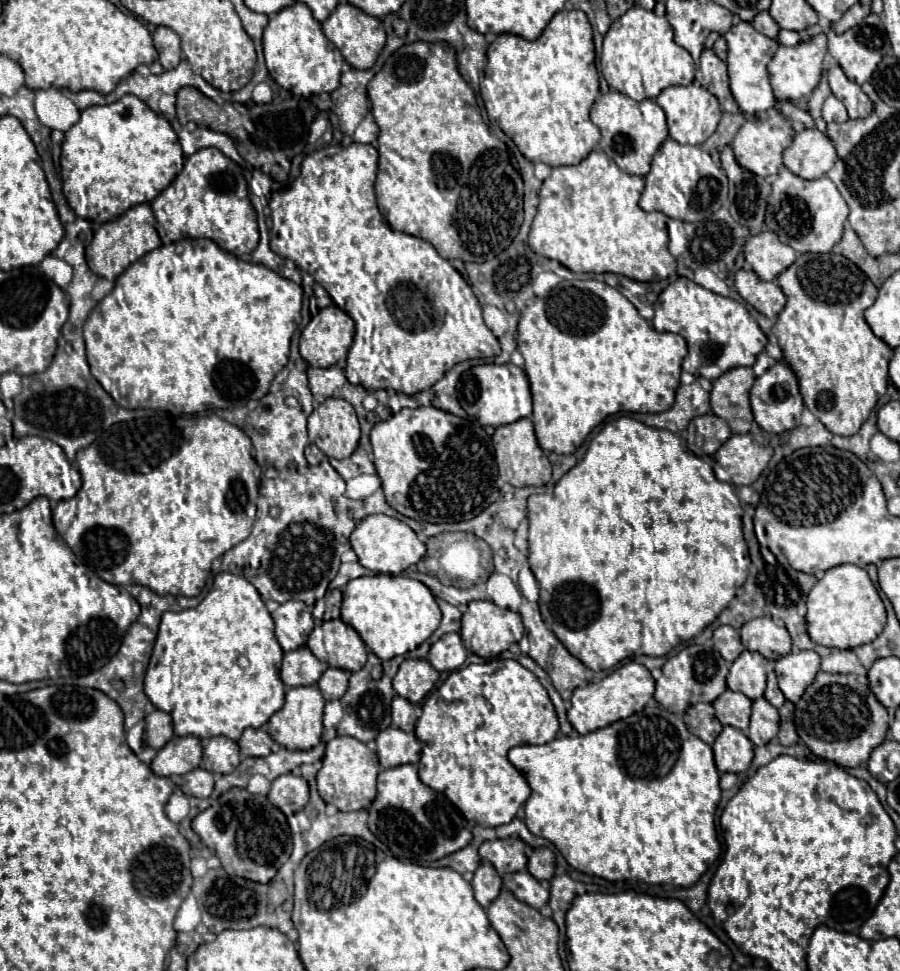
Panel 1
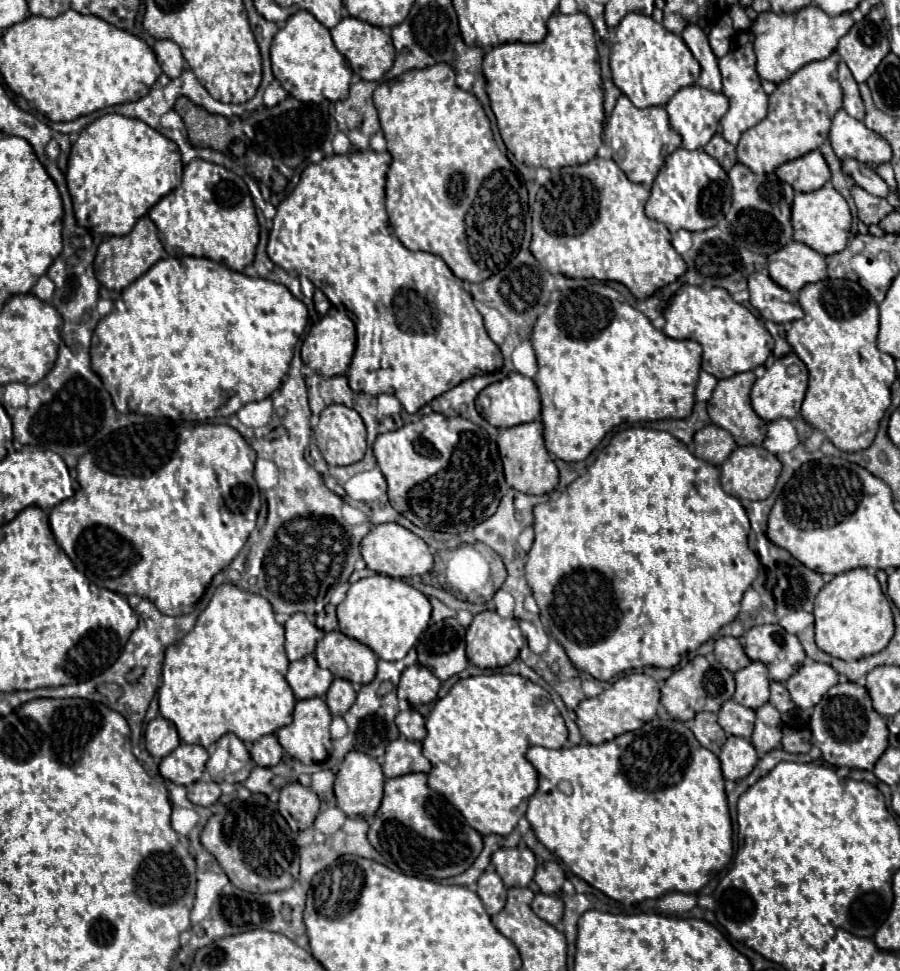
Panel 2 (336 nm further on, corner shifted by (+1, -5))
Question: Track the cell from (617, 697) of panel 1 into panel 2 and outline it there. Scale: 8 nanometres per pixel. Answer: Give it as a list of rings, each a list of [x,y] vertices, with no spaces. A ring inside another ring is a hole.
[[[630,673],[614,681],[612,687],[604,689],[598,697],[580,701],[580,705],[576,707],[576,715],[578,715],[576,725],[588,743],[598,745],[604,741],[612,741],[614,737],[626,731],[636,731],[644,723],[648,723],[656,715],[658,701],[660,701],[658,683],[650,675]]]

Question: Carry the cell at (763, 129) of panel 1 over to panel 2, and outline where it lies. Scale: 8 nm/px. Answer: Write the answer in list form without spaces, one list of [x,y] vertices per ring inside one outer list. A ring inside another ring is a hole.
[[[834,51],[824,61],[814,61],[798,69],[790,79],[780,83],[770,95],[768,115],[748,131],[736,145],[738,161],[754,173],[772,173],[778,165],[798,159],[800,155],[818,149],[830,131],[834,113],[842,107],[842,89],[836,81],[840,55]]]

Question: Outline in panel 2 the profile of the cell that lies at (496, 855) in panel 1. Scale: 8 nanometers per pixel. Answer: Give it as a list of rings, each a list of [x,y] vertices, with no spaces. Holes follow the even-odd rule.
[[[524,847],[498,849],[492,855],[492,865],[496,867],[496,873],[504,879],[506,887],[528,887],[536,871],[534,853]]]

